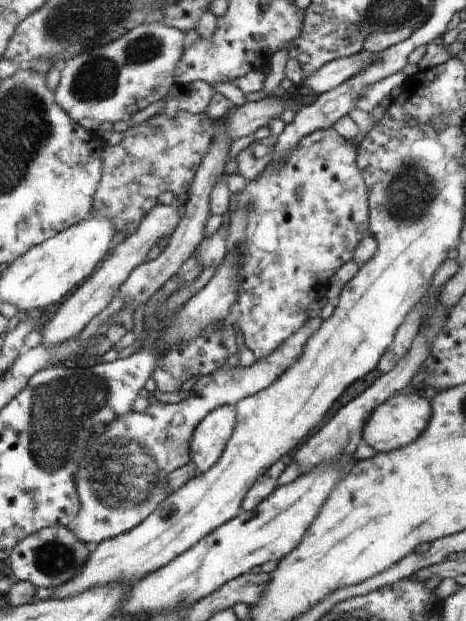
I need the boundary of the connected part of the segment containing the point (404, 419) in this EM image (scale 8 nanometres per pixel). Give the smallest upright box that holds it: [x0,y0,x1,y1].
[362,390,432,453]

